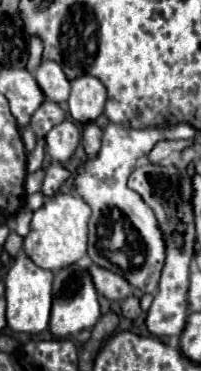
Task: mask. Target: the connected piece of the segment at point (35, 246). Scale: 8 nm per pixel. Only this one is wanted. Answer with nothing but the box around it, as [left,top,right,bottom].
[23,193,91,271]

